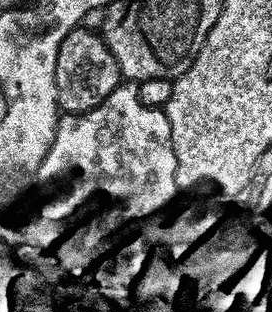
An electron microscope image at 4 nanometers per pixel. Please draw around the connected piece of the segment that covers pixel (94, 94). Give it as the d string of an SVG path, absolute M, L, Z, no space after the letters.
M86 28L73 29L64 43L60 43L60 51L56 55L56 99L63 114L86 113L89 109L95 109L123 80L105 36Z

